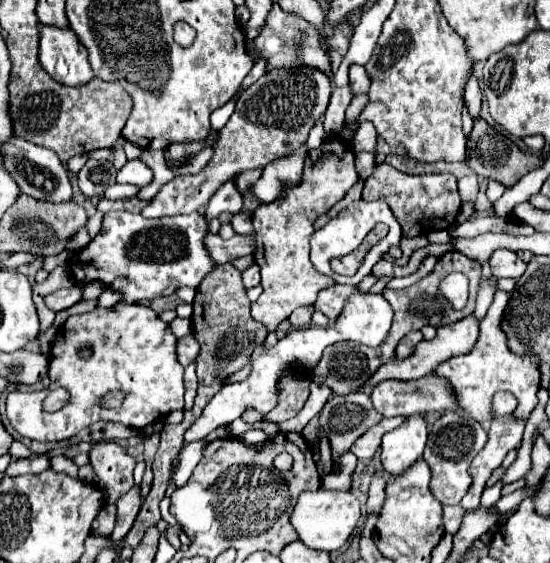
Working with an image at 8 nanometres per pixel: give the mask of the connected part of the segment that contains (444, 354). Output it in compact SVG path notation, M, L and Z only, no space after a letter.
M470 315L468 319L462 319L462 321L456 321L456 323L450 323L450 325L440 327L438 333L436 333L436 337L434 337L432 341L426 341L426 339L424 339L424 341L416 347L416 351L414 351L412 357L408 357L408 359L404 359L404 361L392 359L392 361L388 361L388 363L380 365L378 371L376 371L360 389L364 391L364 389L368 389L368 385L374 387L374 385L378 385L378 383L384 381L384 379L412 381L412 379L420 379L420 377L428 375L428 371L432 371L432 367L438 367L444 359L450 359L452 355L462 355L464 351L470 351L470 349L472 349L472 343L476 343L476 339L478 339L478 323L480 323L480 319L474 317L474 315Z

